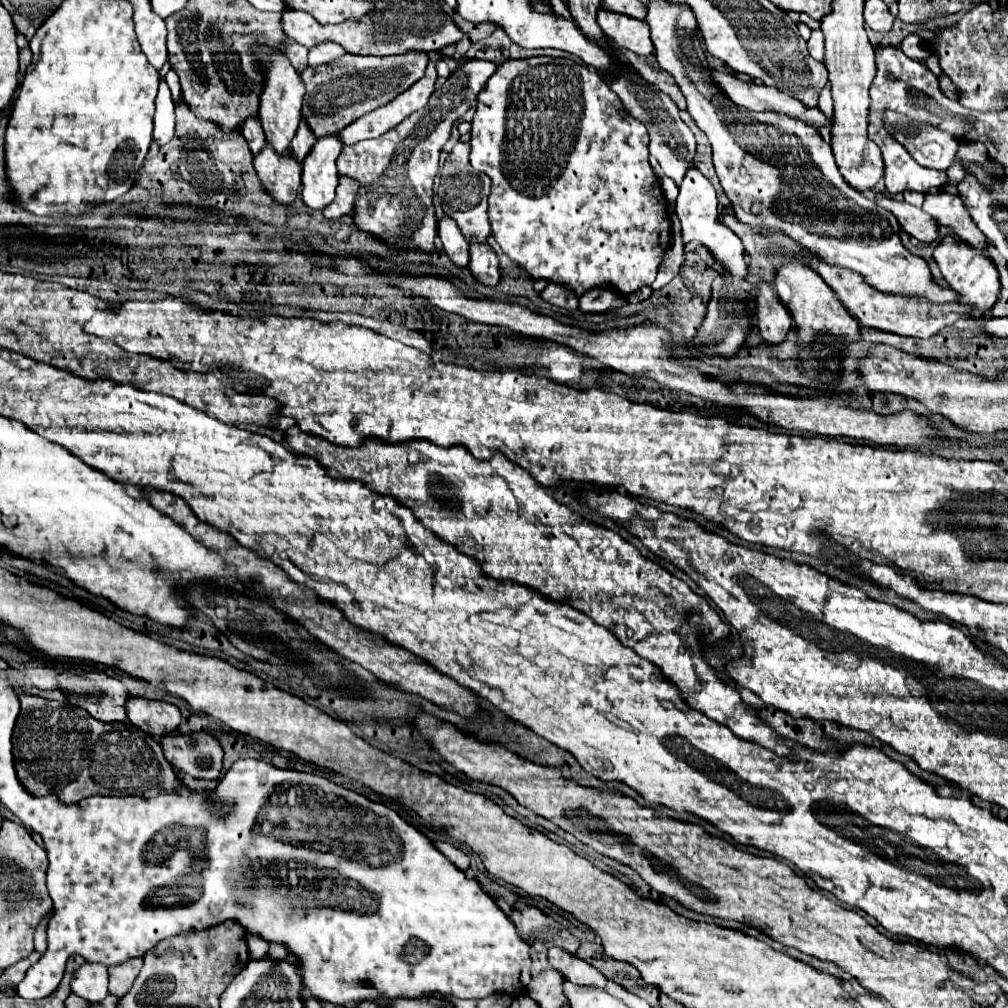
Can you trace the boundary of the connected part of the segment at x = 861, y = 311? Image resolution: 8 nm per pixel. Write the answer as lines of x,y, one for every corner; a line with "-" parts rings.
807,254
807,260
815,268
819,276
825,278
825,282
831,286
831,290
837,294
837,298
845,304
845,308
853,314
853,318
859,320
863,328
873,328
881,332
893,332
899,336
913,336
913,338
931,338
937,332
941,332
945,326
951,326
961,316
967,317
973,306
955,302
955,304
933,304
927,298
907,298
901,294
885,294
875,290
865,282
865,278
859,278
857,272
829,266
825,262
819,262
819,258
811,258

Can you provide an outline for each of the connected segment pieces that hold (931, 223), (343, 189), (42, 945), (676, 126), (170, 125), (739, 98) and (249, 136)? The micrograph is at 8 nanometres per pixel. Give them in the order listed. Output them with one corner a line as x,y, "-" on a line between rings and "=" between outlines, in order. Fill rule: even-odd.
877,196
875,202
879,202
879,206
887,206
887,210
891,210
897,216
903,232
907,232
909,236
921,242
935,242
939,238
937,220
931,218
921,208
909,206
907,202
895,202
889,196
=
341,178
339,186
337,186
337,196
323,210
323,216
327,220
337,220
341,216
347,216
347,214
351,214
353,202
355,202
355,182
347,182
347,178
=
53,910
48,914
39,924
34,934
34,950
37,950
39,954
45,954
47,950
47,925
50,917
53,914
=
617,62
617,66
619,66
619,78
615,78
615,82
611,82
607,78
607,84
621,98
623,106
627,108
627,112
647,126
647,132
649,132
649,138
651,138
649,140
651,156
655,156
659,160
663,172
671,180
675,180
675,184
679,186
679,182
683,180
683,176
685,176
685,172
691,166
693,156
695,156
693,132
679,118
679,110
677,110
677,106
673,104
673,100
667,94
663,94
657,86
653,86
645,78
641,78
633,68
625,68
619,62
=
164,77
159,82
155,107
155,132
153,132
153,138
155,138
157,144
163,146
173,138
173,132
175,132
175,106
173,106
171,92
=
713,70
711,74
711,84
717,86
721,94
725,94
731,102
747,110
755,110
755,112
773,110
777,114
797,116
817,128
823,124
831,126
831,120
827,122
827,118
821,114
819,108
807,110
799,100
791,98
787,92
781,92
777,88
755,84
753,80
741,80
741,78
735,78
733,74
723,74
717,70
=
259,116
249,118
249,120
243,124
241,134
245,136
245,140
247,140
247,144
249,144
249,150
251,150
253,154
259,154
259,152
265,148
263,126
259,126

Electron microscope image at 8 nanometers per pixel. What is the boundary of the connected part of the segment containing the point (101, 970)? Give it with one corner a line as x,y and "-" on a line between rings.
87,962
73,972
71,992
87,1002
101,1002
107,992
107,968
97,962

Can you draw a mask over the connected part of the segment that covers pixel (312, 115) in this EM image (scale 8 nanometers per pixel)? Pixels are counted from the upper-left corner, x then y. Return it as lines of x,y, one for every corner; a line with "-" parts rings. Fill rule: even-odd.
413,50
413,52
407,52
407,54
383,56
383,58
377,58
377,56
367,58
367,56
345,54
339,60
333,60
333,62
321,64
321,66
305,68
301,78
303,78
303,84
305,84
307,92
303,96
301,118
307,124
305,122
299,124
299,130
297,130
297,134
291,142
293,158
297,162
303,162
305,156
315,146
317,138
337,134
339,130
343,130
343,126
349,126
351,122
355,122
355,118
391,102
395,96
405,92
409,86
413,86
423,76
427,64
429,64
429,54
-
307,126
309,126
309,130
307,130

